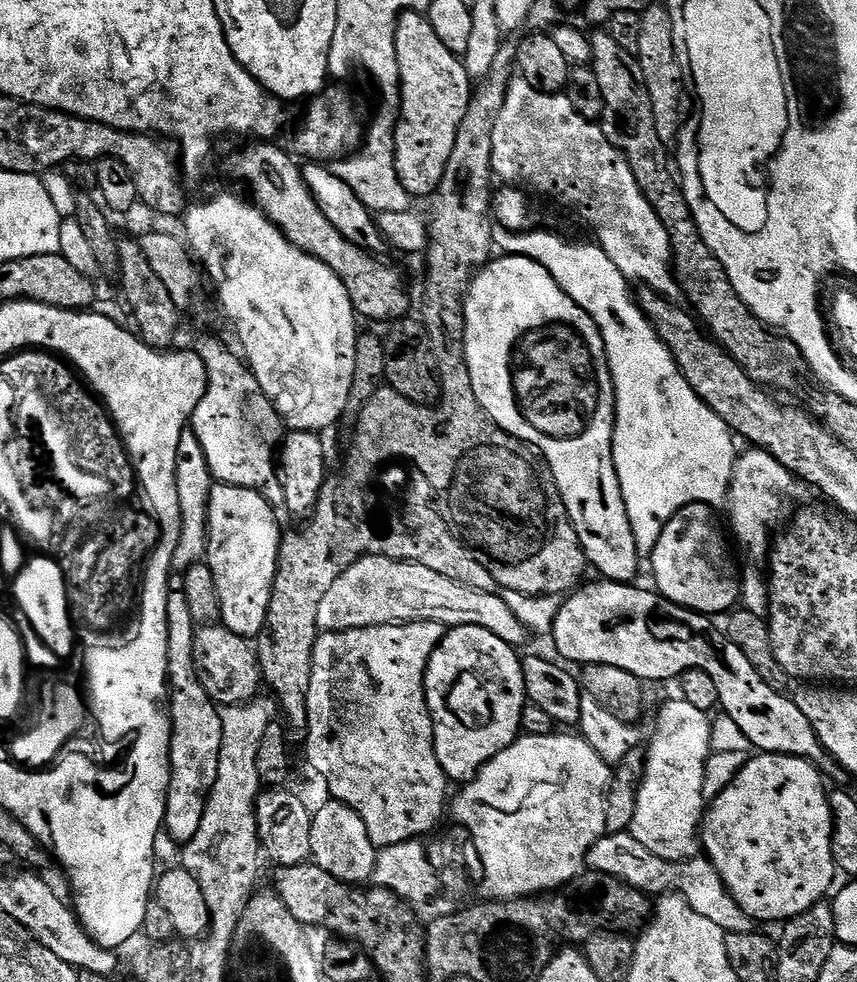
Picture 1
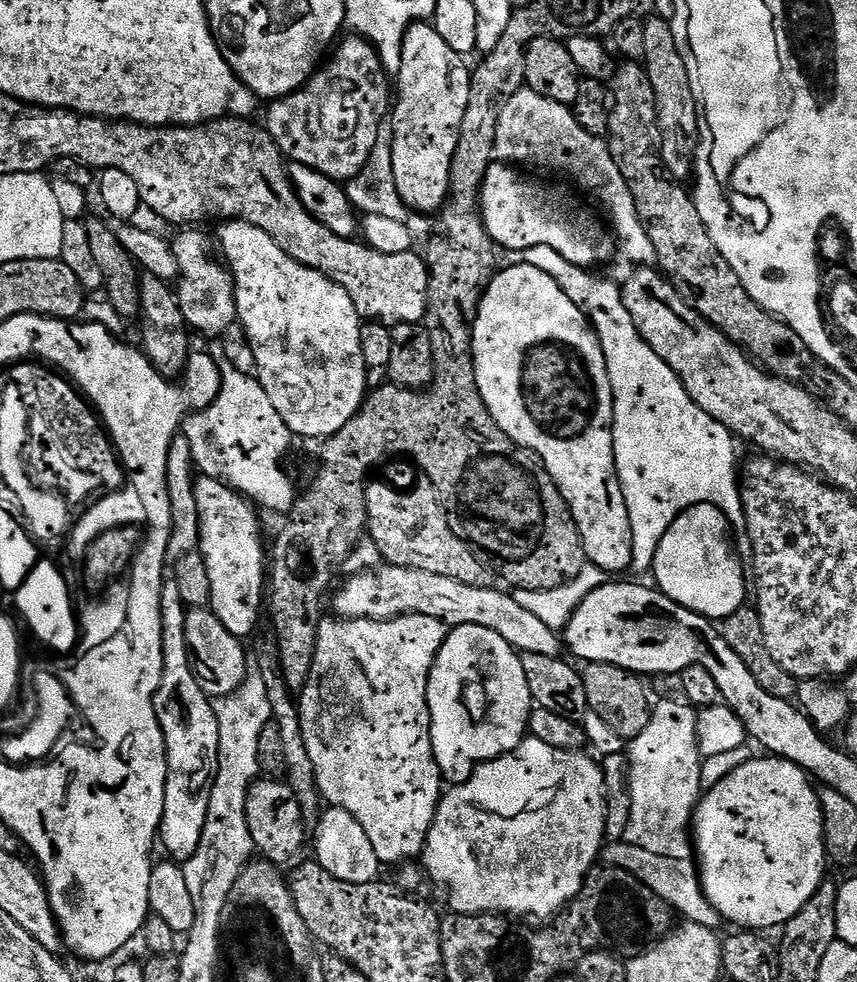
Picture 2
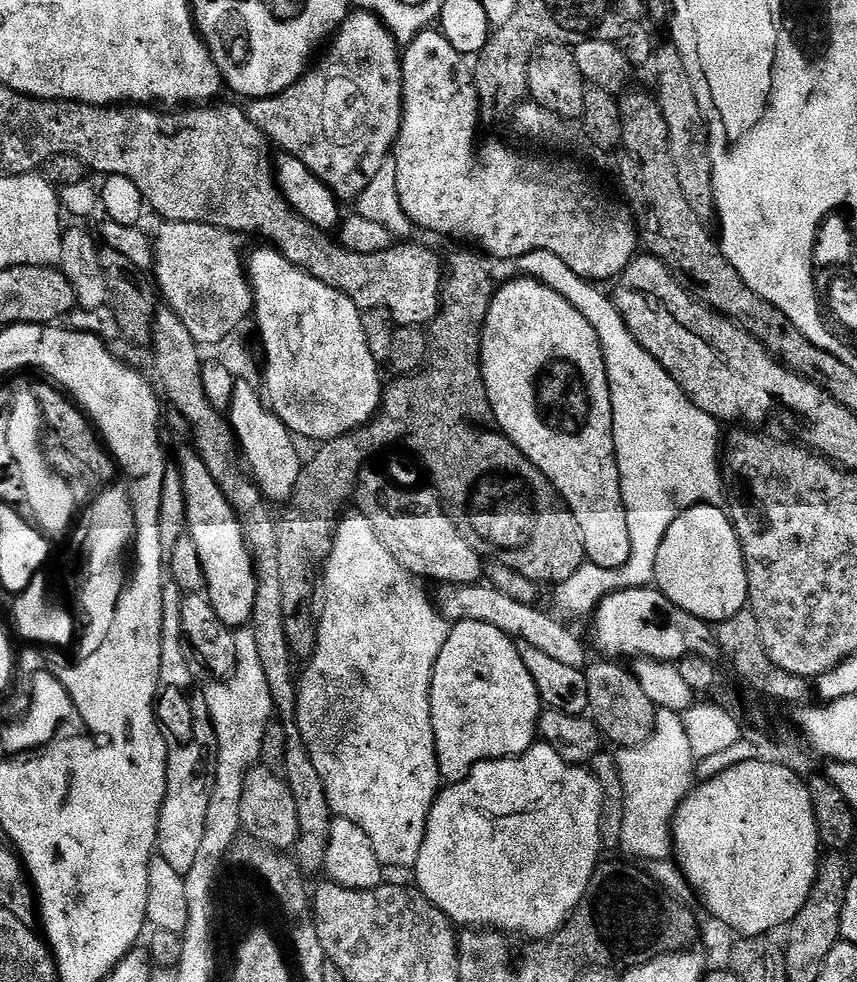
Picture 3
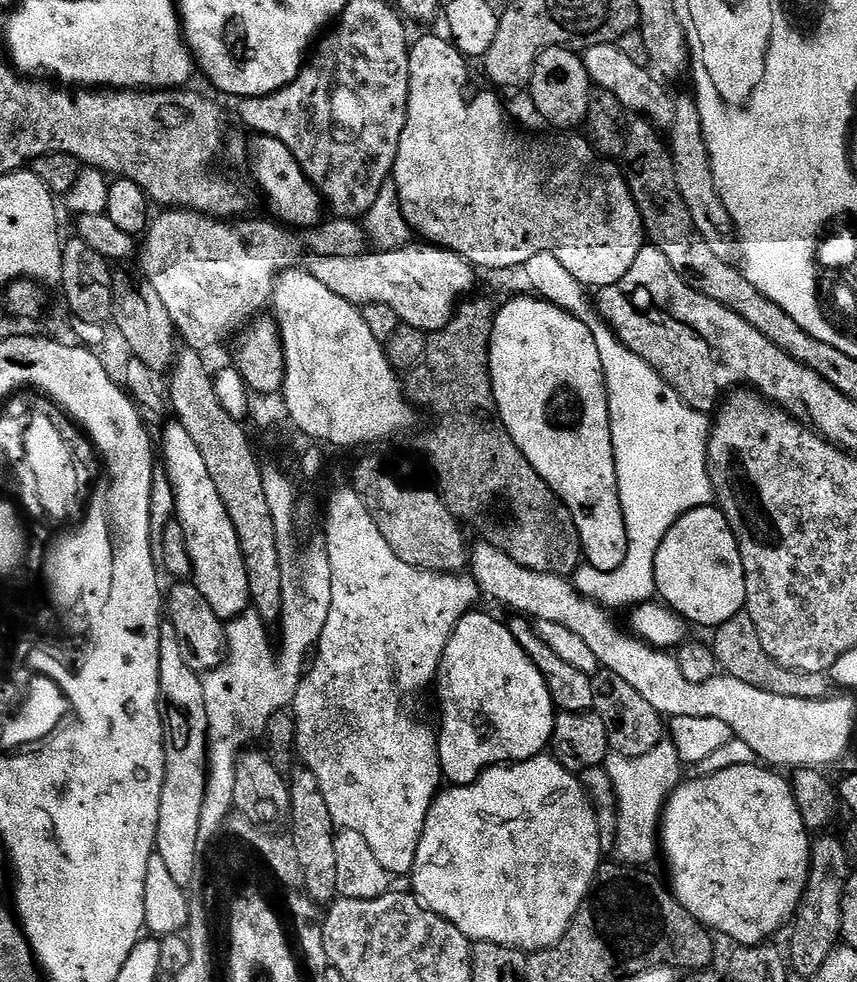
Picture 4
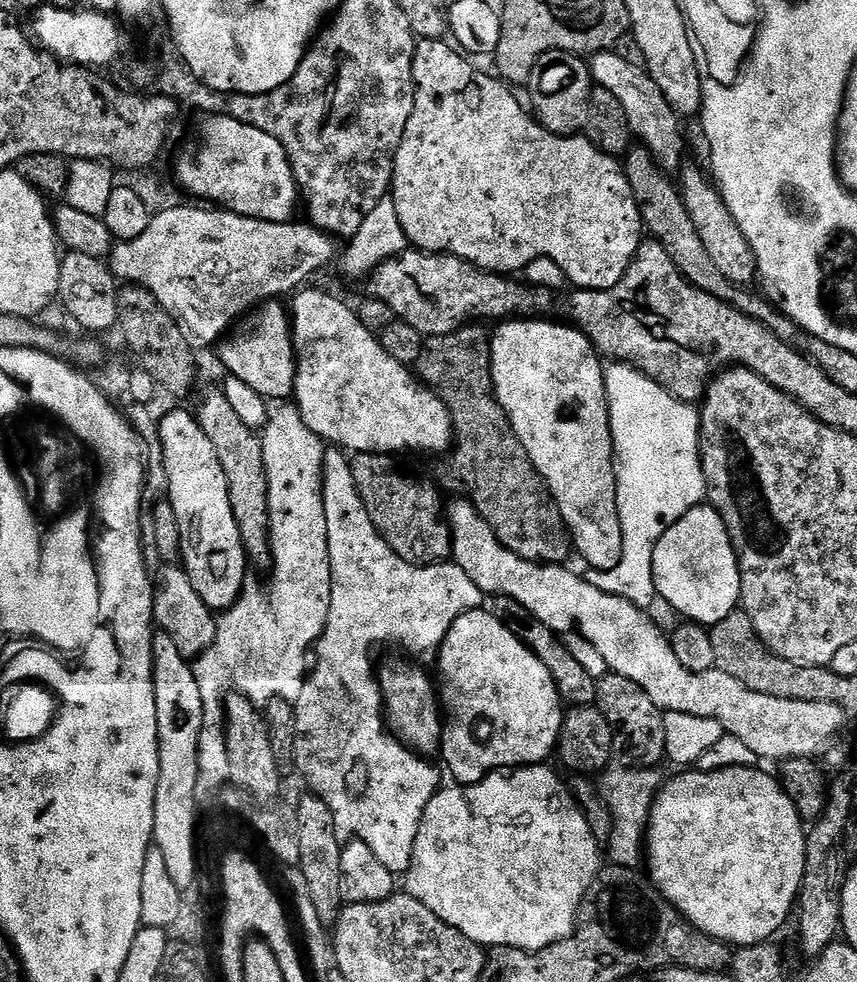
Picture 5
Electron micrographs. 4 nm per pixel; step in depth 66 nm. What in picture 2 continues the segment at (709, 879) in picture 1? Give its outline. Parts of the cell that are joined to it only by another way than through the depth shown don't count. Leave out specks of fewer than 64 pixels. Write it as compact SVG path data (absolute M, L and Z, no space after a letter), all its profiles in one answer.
M622 839L605 843L602 849L602 860L607 867L626 870L626 874L634 874L638 882L650 886L658 898L662 898L673 913L680 912L685 921L700 926L706 926L713 930L719 929L722 917L718 909L714 907L708 896L704 893L704 887L700 881L700 869L695 859L683 860L682 858L666 858L662 854L653 854L650 850L642 850L642 846L629 844Z

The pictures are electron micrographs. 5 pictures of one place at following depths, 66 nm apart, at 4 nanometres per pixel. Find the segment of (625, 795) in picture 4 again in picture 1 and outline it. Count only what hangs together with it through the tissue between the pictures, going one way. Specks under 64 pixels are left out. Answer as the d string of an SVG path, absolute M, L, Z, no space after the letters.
M682 698L668 700L660 708L660 713L656 716L656 733L652 736L652 741L647 741L646 755L644 757L644 777L638 790L638 806L634 810L634 822L630 829L632 836L650 850L650 854L658 854L658 858L666 858L670 862L682 862L683 860L693 860L695 856L701 855L702 852L702 821L706 811L706 801L704 799L704 779L706 778L706 762L712 755L712 720L709 713L696 709L691 702L686 702Z

